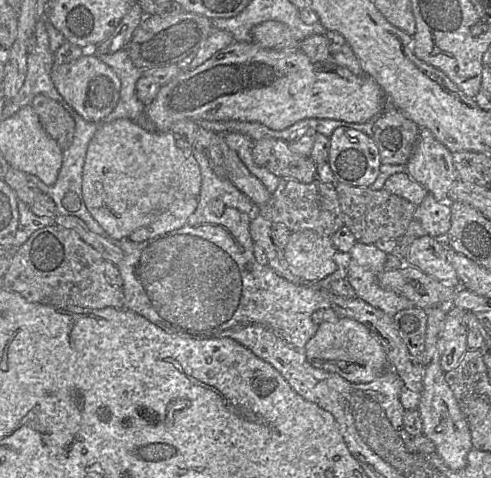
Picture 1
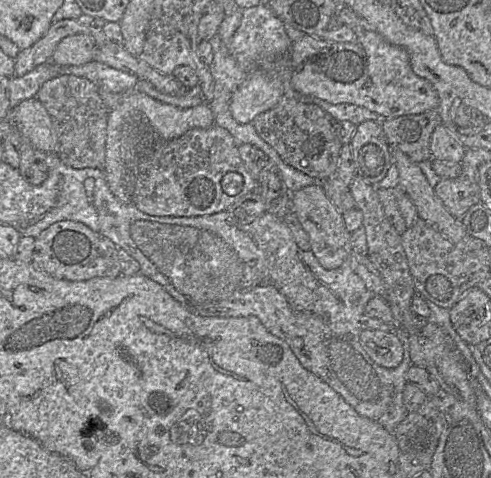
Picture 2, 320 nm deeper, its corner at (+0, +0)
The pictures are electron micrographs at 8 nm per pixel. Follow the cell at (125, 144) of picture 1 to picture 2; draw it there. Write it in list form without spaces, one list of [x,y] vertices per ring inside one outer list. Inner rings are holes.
[[[136,89],[123,93],[116,107],[108,113],[103,172],[109,189],[121,202],[133,202],[134,175],[129,168],[130,141],[126,139],[132,131],[143,128],[144,134],[153,132],[159,140],[169,141],[193,128],[209,128],[213,124],[213,113],[207,103],[202,102],[190,108],[178,108],[155,100]]]

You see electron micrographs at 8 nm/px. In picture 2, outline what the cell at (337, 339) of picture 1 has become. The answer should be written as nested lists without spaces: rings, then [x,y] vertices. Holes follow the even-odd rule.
[[[364,329],[360,342],[370,358],[382,367],[395,368],[403,359],[403,344],[394,333]]]

